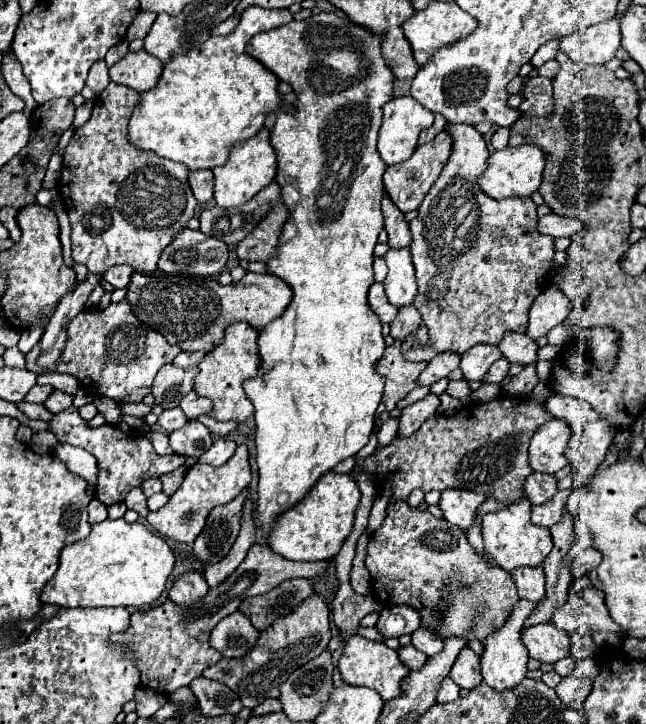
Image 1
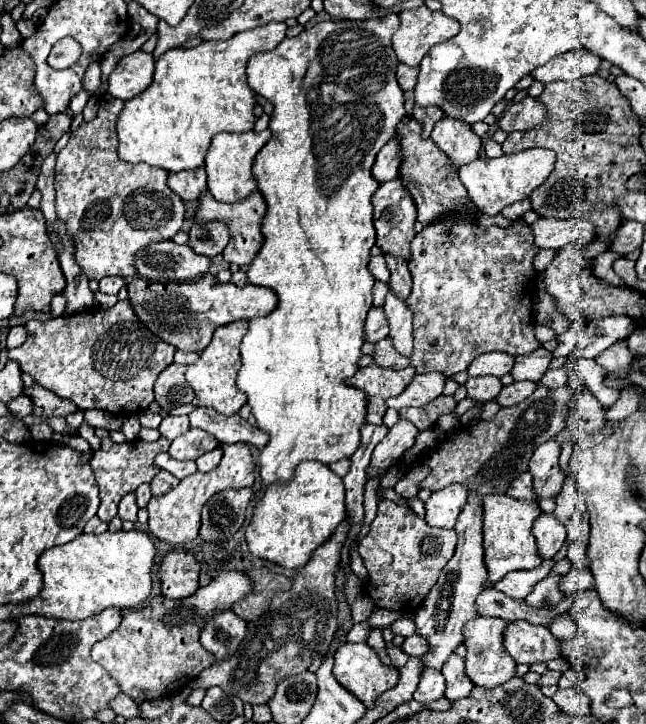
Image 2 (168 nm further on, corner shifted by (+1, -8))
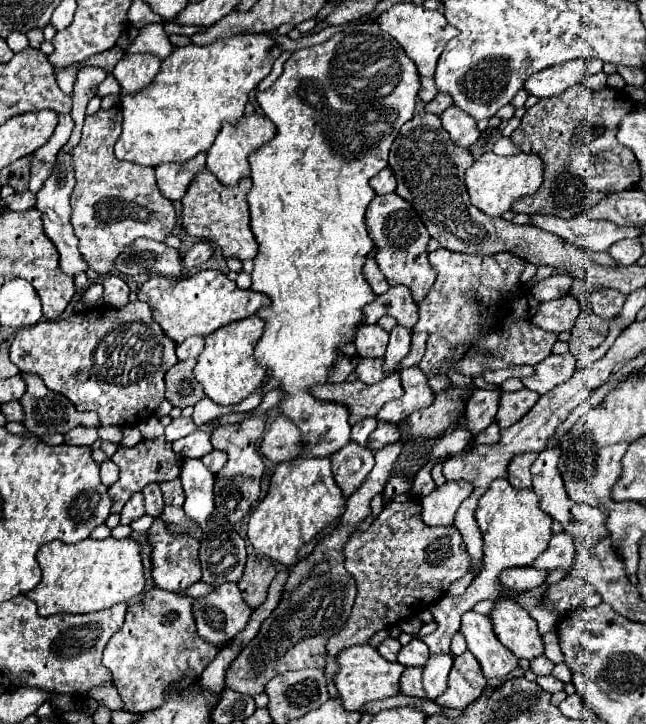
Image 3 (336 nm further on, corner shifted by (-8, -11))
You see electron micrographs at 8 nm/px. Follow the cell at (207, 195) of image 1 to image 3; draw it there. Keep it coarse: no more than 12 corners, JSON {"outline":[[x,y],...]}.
{"outline":[[205,152],[187,164],[155,166],[155,180],[165,198],[181,200],[187,184],[205,168]]}

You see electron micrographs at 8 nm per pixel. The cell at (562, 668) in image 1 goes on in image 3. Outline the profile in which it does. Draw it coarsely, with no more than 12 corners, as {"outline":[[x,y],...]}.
{"outline":[[539,676],[537,682],[545,692],[555,694],[563,690],[557,678]]}

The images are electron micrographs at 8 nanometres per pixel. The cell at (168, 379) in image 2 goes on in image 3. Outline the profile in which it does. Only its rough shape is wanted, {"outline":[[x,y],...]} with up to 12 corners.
{"outline":[[195,360],[165,372],[165,398],[179,408],[205,398]]}

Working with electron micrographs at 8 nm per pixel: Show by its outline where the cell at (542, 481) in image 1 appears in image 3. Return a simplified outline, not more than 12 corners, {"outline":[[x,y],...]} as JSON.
{"outline":[[537,452],[517,454],[509,462],[509,482],[531,488],[531,464]]}

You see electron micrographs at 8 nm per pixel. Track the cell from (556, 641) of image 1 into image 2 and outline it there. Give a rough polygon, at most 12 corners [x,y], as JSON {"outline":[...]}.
{"outline":[[514,621],[504,647],[516,663],[558,659],[548,627]]}

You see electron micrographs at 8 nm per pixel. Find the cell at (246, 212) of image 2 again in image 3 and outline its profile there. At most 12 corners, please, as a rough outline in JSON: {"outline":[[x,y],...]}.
{"outline":[[207,168],[181,198],[181,224],[223,256],[253,260],[251,180]]}

